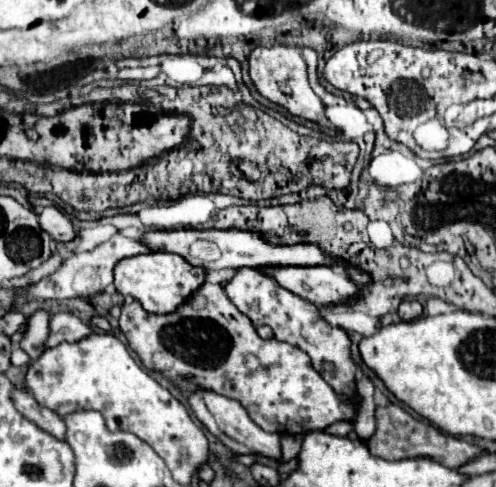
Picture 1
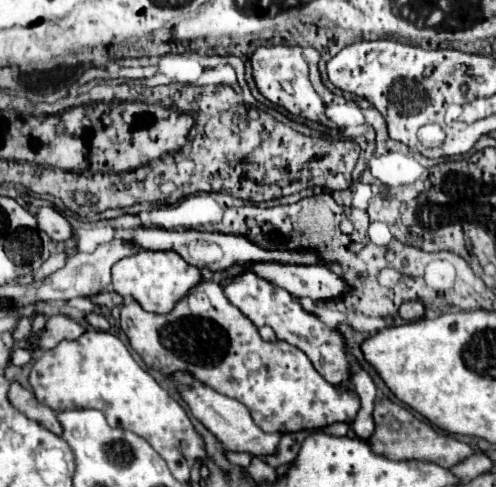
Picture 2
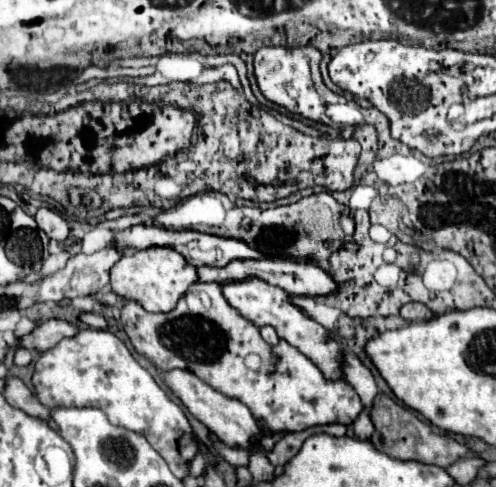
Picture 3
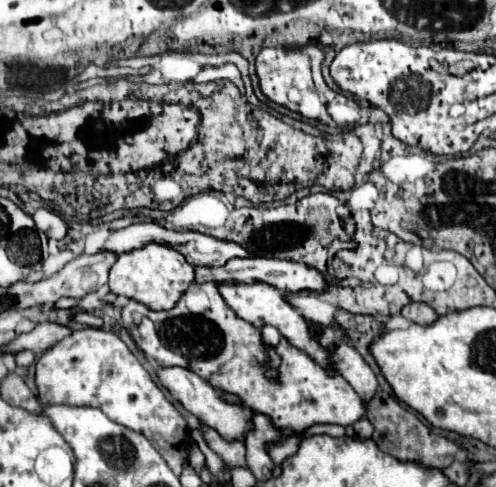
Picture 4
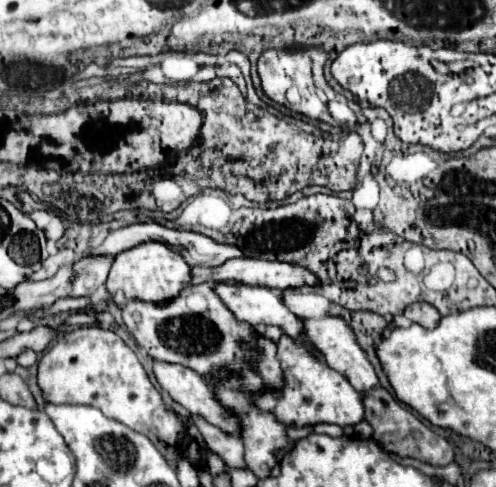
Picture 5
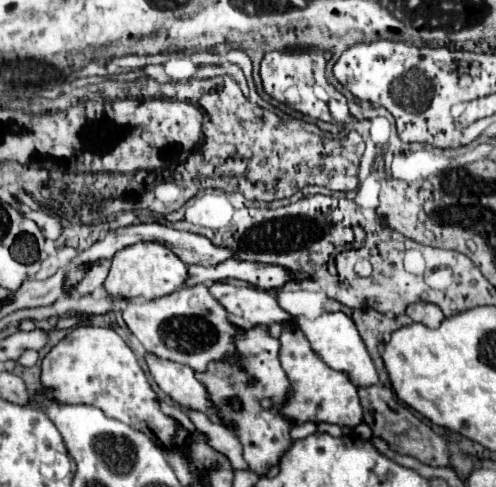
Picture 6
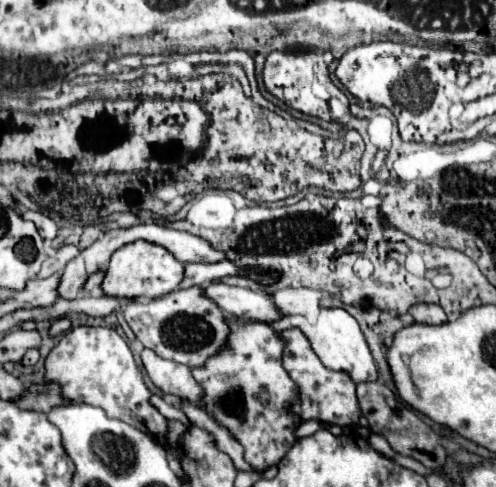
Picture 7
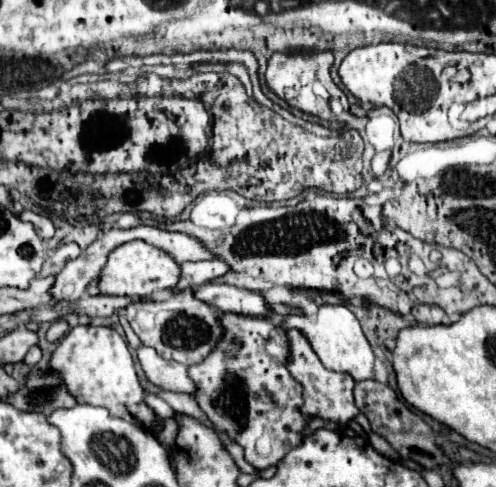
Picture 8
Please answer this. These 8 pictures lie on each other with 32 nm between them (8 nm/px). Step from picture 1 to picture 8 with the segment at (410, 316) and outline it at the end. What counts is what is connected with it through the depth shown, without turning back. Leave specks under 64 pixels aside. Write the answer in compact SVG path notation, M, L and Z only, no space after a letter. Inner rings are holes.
M418 304L412 308L412 316L416 318L418 324L424 326L436 326L436 324L450 324L450 318L440 306L428 306L428 304Z

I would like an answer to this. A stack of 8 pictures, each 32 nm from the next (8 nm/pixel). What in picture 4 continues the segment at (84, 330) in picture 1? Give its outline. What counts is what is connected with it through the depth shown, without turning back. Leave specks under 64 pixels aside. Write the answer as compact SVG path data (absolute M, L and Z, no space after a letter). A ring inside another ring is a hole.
M44 322L38 324L32 332L20 334L10 342L8 346L2 348L2 352L20 352L20 350L32 350L36 354L42 354L44 350L52 348L56 342L60 342L64 336L70 336L72 328L58 324L58 322Z

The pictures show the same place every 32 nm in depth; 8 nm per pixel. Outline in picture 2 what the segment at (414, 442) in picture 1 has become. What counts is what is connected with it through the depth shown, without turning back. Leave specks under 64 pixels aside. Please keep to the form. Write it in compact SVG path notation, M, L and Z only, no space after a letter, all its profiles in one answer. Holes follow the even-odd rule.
M384 400L384 402L376 404L374 422L376 422L376 432L372 434L368 444L370 444L372 452L376 452L380 456L388 456L390 460L396 460L396 458L398 460L414 458L414 460L426 460L426 462L430 460L430 462L438 462L444 468L452 468L476 452L466 442L460 442L450 434L436 432L428 422L418 420L412 412L408 412L406 408L402 408L400 404L392 402L392 400Z

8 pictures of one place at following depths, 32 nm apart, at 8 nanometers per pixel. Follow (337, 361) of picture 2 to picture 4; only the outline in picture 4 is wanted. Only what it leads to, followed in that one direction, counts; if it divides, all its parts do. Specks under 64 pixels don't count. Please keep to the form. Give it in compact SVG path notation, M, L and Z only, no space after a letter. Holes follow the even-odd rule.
M252 282L252 284L220 284L220 294L226 300L226 304L246 322L254 324L256 328L262 328L266 324L272 324L278 328L280 336L286 338L292 346L296 348L304 348L304 352L308 352L308 356L312 356L312 360L320 360L320 364L324 364L324 368L332 370L332 364L328 364L328 356L324 356L324 348L320 348L320 344L316 344L316 340L312 340L312 322L308 322L302 314L298 314L286 300L286 292L280 292L278 288L264 284L264 282Z

